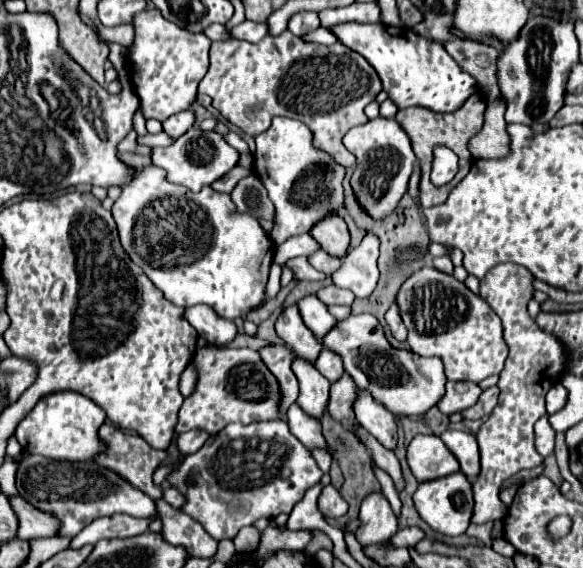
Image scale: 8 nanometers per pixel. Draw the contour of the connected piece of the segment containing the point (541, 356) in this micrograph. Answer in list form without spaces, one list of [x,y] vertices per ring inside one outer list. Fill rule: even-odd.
[[[519,264],[493,266],[481,280],[481,298],[487,300],[487,304],[495,310],[495,314],[503,322],[503,338],[509,346],[509,356],[505,360],[505,368],[501,370],[499,382],[497,382],[497,388],[501,390],[499,402],[497,402],[495,410],[491,412],[489,420],[475,434],[477,444],[479,444],[479,454],[481,454],[481,470],[479,470],[477,478],[469,478],[469,482],[473,486],[473,500],[475,500],[473,518],[471,518],[473,524],[485,524],[485,522],[505,518],[505,504],[499,500],[501,482],[507,480],[509,476],[517,474],[519,470],[533,468],[543,462],[535,450],[533,424],[545,414],[545,394],[551,388],[551,378],[557,378],[565,368],[565,352],[561,350],[561,342],[555,336],[539,330],[535,320],[527,314],[527,304],[533,298],[533,280],[535,278],[529,274],[529,270],[525,270],[525,266],[519,266]]]

